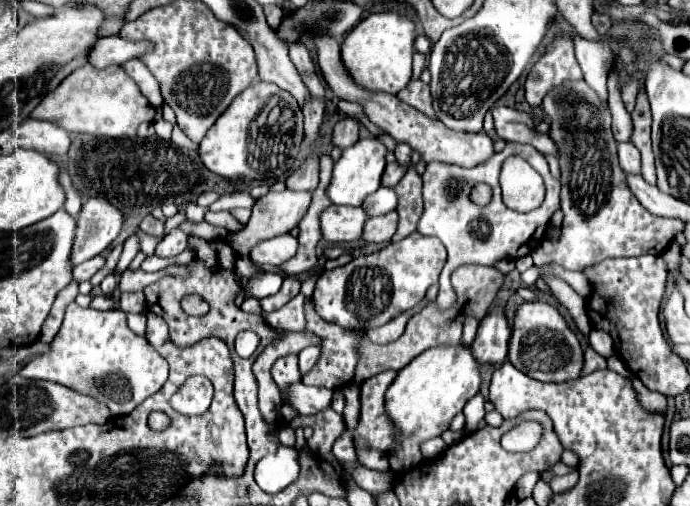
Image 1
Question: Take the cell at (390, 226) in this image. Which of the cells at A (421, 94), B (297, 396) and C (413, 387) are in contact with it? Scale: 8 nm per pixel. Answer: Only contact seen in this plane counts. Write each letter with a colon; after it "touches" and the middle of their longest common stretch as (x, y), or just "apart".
A: apart
B: apart
C: apart

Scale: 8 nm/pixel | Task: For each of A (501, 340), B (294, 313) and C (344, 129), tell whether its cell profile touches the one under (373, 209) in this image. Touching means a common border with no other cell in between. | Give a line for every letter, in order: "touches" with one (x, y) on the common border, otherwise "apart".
A: apart
B: apart
C: apart

